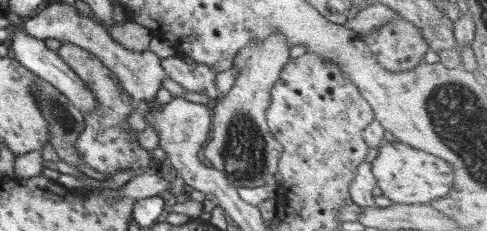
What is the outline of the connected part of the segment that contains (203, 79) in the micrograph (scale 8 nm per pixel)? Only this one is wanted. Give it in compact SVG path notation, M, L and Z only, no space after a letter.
M175 55L161 59L160 65L166 76L187 92L202 92L207 87L208 91L205 92L205 96L210 98L211 103L218 99L218 90L211 91L209 86L212 74L203 70L199 64L195 62L192 65L187 64L183 61L183 56L179 58Z

